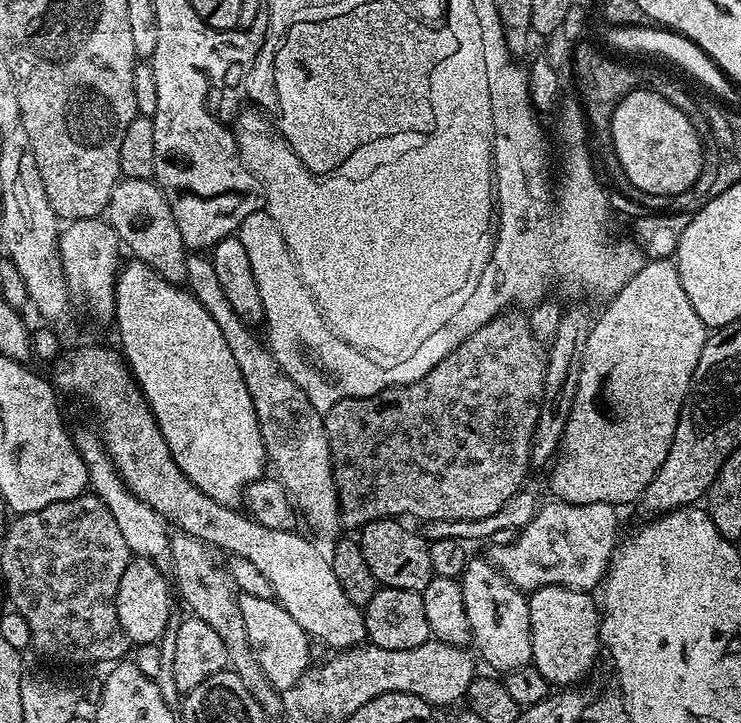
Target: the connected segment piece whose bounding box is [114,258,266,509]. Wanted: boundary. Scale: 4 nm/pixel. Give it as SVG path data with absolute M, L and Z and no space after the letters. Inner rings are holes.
M138 259L129 261L116 277L114 325L120 331L122 355L128 361L140 392L152 407L162 438L166 438L166 446L170 446L170 454L174 462L178 462L182 474L186 474L202 494L210 494L214 502L239 509L244 502L244 491L265 475L264 464L266 468L259 420L243 374L214 318L187 287L167 281L162 274Z

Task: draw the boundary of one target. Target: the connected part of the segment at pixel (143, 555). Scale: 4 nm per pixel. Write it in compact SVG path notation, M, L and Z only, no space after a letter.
M86 428L75 429L73 440L87 468L91 491L100 500L106 502L107 509L113 515L114 522L117 523L118 530L121 531L122 538L125 539L126 546L130 548L132 554L139 559L149 560L161 568L169 567L172 555L169 548L171 535L167 521L126 487L108 452L104 449L103 441L93 429L92 431Z

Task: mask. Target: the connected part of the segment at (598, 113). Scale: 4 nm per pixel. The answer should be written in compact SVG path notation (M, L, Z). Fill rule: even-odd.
M580 42L575 45L577 48L576 53L572 56L572 72L576 75L576 88L580 91L581 100L579 103L582 105L583 115L586 117L586 124L588 120L592 130L599 129L596 128L599 124L604 127L604 130L611 129L612 115L618 102L622 102L622 98L626 98L626 94L637 92L640 88L647 88L648 91L656 92L674 106L678 106L678 110L682 110L682 114L686 114L686 118L690 118L694 130L701 138L709 135L710 127L702 116L701 101L692 97L682 85L675 84L670 77L663 76L662 73L655 72L652 68L635 68L632 64L611 60L606 53L599 52L594 45L584 43Z

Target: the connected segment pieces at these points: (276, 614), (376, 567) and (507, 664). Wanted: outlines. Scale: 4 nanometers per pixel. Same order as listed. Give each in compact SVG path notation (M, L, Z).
M239 597L242 618L246 621L246 638L250 638L250 646L258 658L258 666L262 666L262 674L274 686L277 692L284 694L295 689L296 684L310 667L308 661L308 644L310 637L286 614L284 607L275 599Z
M389 518L375 520L359 529L362 558L366 558L370 565L377 585L421 593L426 590L426 586L430 586L433 577L429 541L419 531L411 532L404 524L407 523Z
M484 558L484 560L469 559L463 575L459 577L459 582L462 602L466 602L466 619L470 622L472 644L480 651L481 658L493 668L491 671L496 674L507 674L518 666L532 663L532 631L530 630L528 596L519 588L514 587L488 558Z

